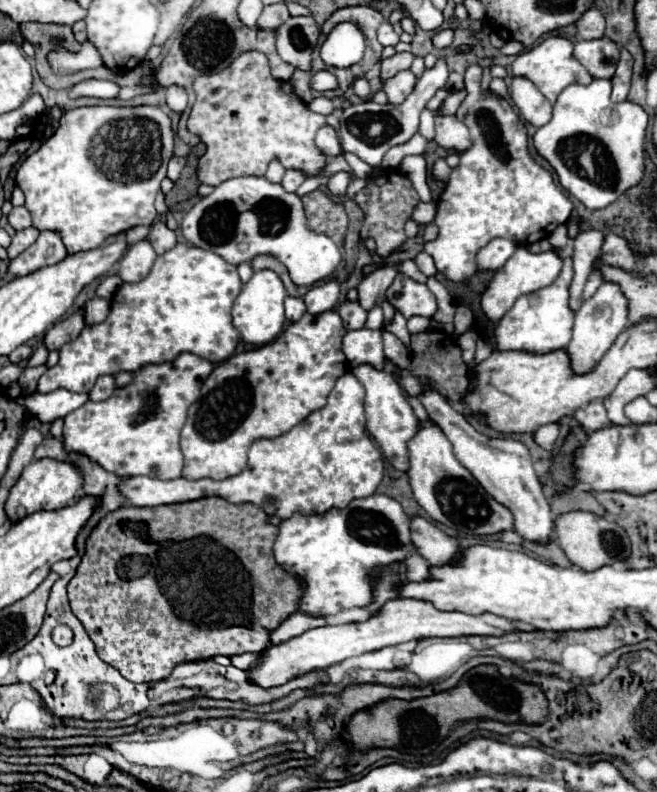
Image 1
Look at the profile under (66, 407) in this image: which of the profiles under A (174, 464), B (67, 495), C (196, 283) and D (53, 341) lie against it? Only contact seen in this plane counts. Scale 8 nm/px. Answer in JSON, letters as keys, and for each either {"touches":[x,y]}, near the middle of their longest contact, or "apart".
{"A":{"touches":[75,409]},"B":"apart","C":{"touches":[61,388]},"D":"apart"}

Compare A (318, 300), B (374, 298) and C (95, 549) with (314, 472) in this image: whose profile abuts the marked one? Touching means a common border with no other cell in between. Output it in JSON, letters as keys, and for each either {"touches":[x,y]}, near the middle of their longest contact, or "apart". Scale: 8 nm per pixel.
{"A":"apart","B":"apart","C":{"touches":[203,497]}}

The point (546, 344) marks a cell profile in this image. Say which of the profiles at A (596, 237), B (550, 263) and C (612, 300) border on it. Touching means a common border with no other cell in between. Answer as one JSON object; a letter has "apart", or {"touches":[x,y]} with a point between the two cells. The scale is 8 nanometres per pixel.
{"A":{"touches":[570,283]},"B":{"touches":[531,292]},"C":{"touches":[571,331]}}

